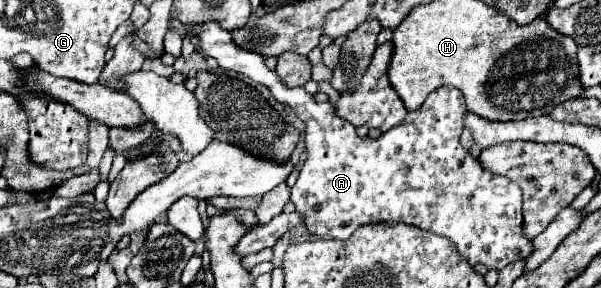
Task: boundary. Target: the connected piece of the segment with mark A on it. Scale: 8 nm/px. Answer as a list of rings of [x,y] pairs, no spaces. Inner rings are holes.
[[[188,22],[188,24],[184,24],[184,28],[186,28],[186,34],[188,34],[188,36],[192,36],[192,34],[198,30],[198,36],[196,36],[196,38],[200,40],[200,50],[202,50],[206,56],[216,58],[216,60],[218,60],[218,66],[222,66],[224,70],[240,72],[240,74],[252,78],[254,82],[264,84],[280,104],[290,106],[290,108],[298,114],[298,118],[304,122],[304,126],[306,126],[306,128],[304,128],[304,140],[306,140],[308,160],[306,160],[306,164],[302,166],[296,184],[292,186],[292,196],[290,196],[290,200],[294,202],[296,212],[304,214],[304,224],[306,224],[306,228],[308,228],[310,234],[320,236],[320,238],[340,238],[340,240],[344,240],[344,238],[350,238],[360,226],[366,226],[366,224],[396,224],[396,222],[398,222],[398,224],[410,224],[410,226],[428,230],[428,232],[432,232],[432,234],[450,238],[450,240],[458,246],[458,252],[468,260],[468,264],[472,264],[472,266],[474,266],[474,264],[484,264],[484,266],[490,268],[490,270],[502,270],[502,268],[506,268],[508,264],[512,264],[512,262],[516,262],[516,260],[522,260],[522,258],[526,258],[526,256],[530,256],[530,254],[534,252],[532,240],[526,238],[526,236],[524,236],[524,230],[522,230],[524,218],[522,218],[522,190],[520,190],[520,186],[518,186],[516,182],[512,182],[510,178],[506,178],[506,176],[498,176],[498,174],[492,174],[492,172],[484,170],[482,164],[472,158],[472,152],[470,152],[470,150],[464,150],[464,148],[460,146],[460,134],[462,134],[462,128],[464,128],[464,116],[466,116],[466,112],[468,112],[468,110],[466,110],[466,100],[464,100],[464,96],[462,96],[460,90],[456,90],[456,88],[452,88],[452,86],[438,88],[436,92],[432,92],[432,94],[426,98],[426,102],[422,104],[420,110],[408,112],[406,118],[404,118],[396,128],[390,128],[388,132],[384,132],[384,134],[382,134],[380,138],[376,138],[376,140],[372,140],[372,138],[368,138],[368,136],[360,138],[360,136],[356,134],[356,128],[354,128],[352,124],[348,124],[346,120],[342,120],[340,116],[336,116],[336,110],[334,110],[334,106],[332,106],[330,102],[318,104],[318,102],[314,100],[314,96],[308,94],[304,88],[288,88],[276,72],[268,70],[268,66],[264,64],[264,58],[262,58],[260,54],[236,46],[232,34],[230,34],[228,30],[224,30],[224,28],[220,28],[220,24],[216,24],[216,22]]]

